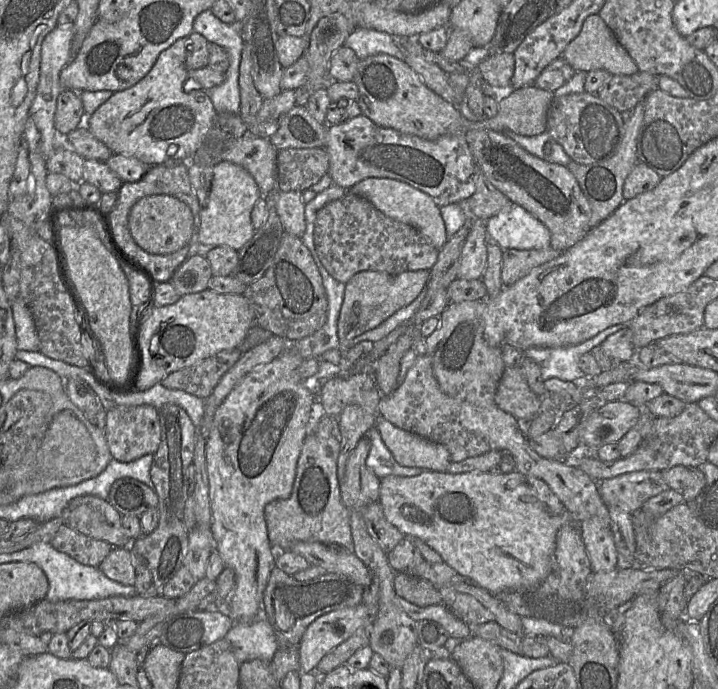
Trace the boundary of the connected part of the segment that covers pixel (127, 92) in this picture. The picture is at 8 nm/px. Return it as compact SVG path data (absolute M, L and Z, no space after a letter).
M188 37L176 40L163 50L151 70L134 86L113 92L84 124L113 154L139 159L149 166L168 159L190 161L203 144L217 111L207 92L190 76L185 65Z

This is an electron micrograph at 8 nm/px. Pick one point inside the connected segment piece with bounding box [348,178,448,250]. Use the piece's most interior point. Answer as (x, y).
(398, 200)

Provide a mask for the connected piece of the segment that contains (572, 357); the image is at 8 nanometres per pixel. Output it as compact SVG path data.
M628 323L613 325L594 337L576 345L565 347L530 347L524 356L534 360L539 366L542 379L558 378L563 381L581 382L587 376L579 367L579 359L598 346L611 334L627 326Z

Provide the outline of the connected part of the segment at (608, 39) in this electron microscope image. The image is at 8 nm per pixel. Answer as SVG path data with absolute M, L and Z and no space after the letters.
M598 14L590 15L585 19L580 33L567 45L561 57L575 72L587 73L593 70L604 70L610 75L628 76L639 71L635 61Z

